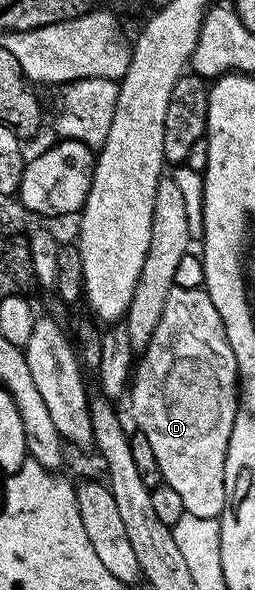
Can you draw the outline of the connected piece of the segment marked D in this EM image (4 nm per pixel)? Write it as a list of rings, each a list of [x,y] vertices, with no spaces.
[[[174,286],[168,303],[164,303],[164,315],[160,315],[160,323],[156,323],[156,331],[152,331],[150,341],[133,366],[129,397],[137,432],[146,436],[156,454],[163,482],[177,491],[187,513],[200,519],[221,518],[226,506],[224,463],[238,410],[238,364],[236,355],[232,355],[232,343],[228,343],[220,311],[216,311],[205,288]]]

